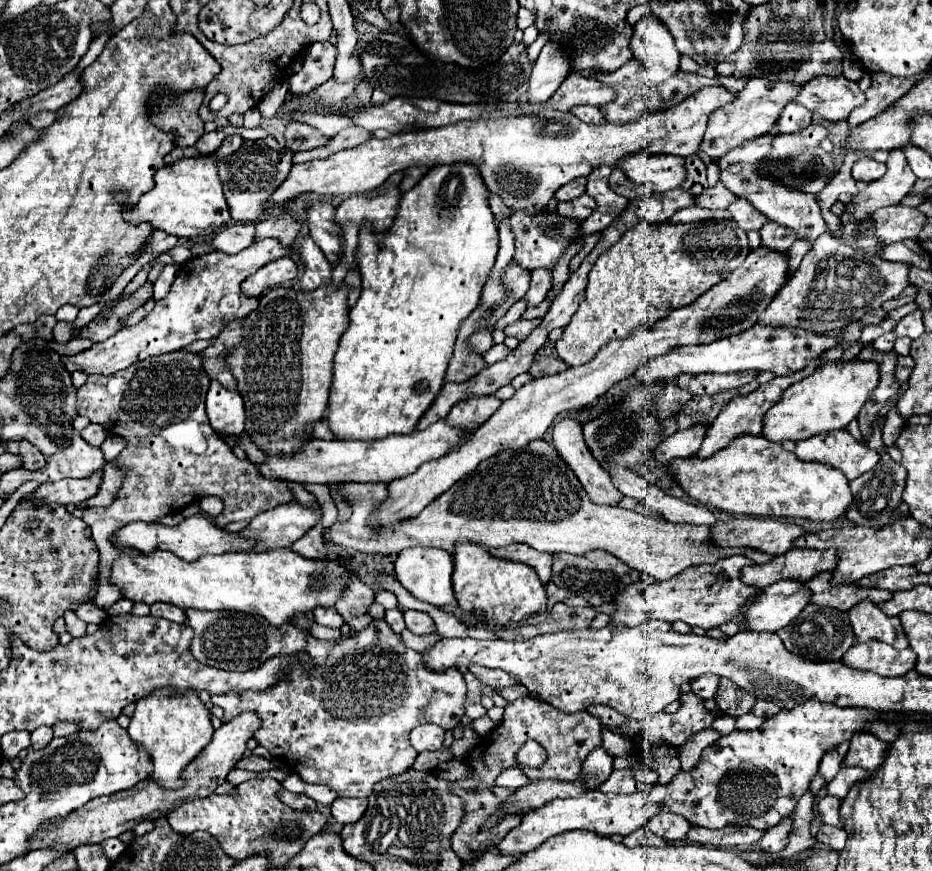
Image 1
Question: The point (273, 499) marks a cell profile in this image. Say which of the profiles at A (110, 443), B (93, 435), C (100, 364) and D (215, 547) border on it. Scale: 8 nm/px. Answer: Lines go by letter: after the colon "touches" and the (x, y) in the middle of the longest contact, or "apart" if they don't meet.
A: touches (122, 438)
B: touches (100, 426)
C: touches (134, 363)
D: touches (123, 526)

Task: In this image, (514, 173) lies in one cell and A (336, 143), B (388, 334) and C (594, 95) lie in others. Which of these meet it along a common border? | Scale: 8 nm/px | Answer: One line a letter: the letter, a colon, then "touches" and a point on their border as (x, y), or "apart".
A: touches (333, 154)
B: touches (467, 163)
C: touches (555, 109)

